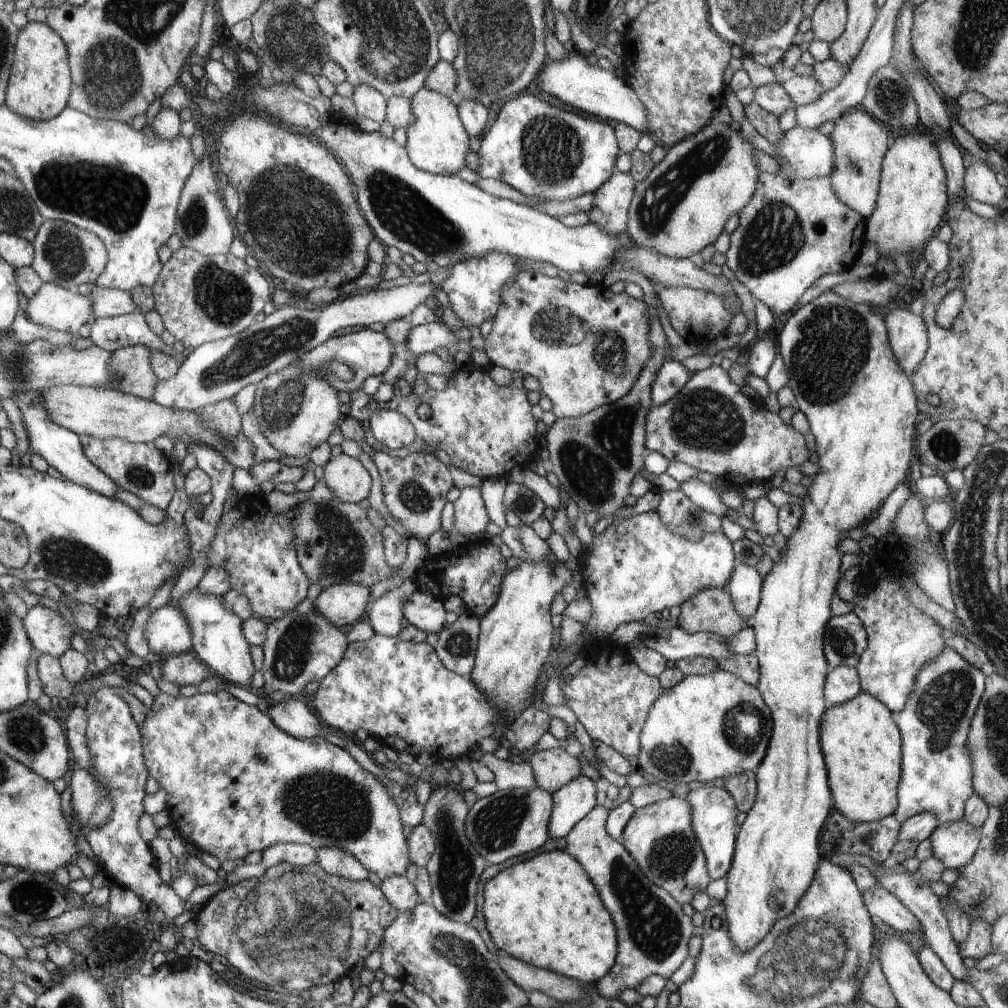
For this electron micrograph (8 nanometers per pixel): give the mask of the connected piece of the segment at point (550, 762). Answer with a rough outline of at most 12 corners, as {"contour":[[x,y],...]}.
{"contour":[[562,747],[532,753],[536,787],[550,794],[581,774]]}

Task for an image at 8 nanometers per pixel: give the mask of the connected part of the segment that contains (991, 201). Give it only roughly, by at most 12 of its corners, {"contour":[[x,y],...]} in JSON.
{"contour":[[979,161],[965,169],[964,197],[998,207],[1006,188]]}

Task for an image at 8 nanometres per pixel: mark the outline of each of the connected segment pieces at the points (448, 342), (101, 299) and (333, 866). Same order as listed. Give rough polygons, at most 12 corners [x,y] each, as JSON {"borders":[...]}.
{"borders":[[[440,320],[413,326],[406,348],[418,355],[458,341]],[[95,284],[90,324],[138,310],[131,294]],[[336,847],[317,849],[317,863],[328,874],[368,881],[370,870]]]}

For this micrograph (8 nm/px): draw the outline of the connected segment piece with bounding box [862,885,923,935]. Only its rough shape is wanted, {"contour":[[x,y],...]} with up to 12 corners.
{"contour":[[862,891],[874,924],[923,935],[917,915],[890,891]]}

